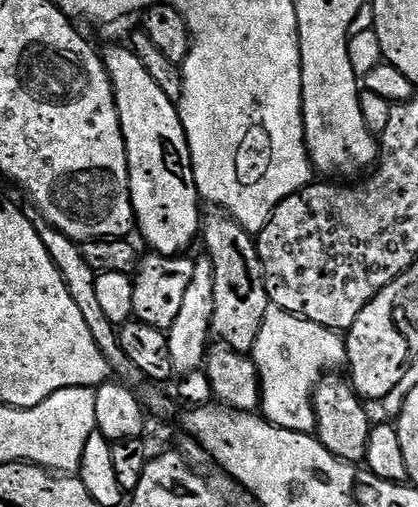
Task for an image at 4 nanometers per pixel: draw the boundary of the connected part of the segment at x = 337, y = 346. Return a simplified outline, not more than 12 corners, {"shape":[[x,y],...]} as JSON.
{"shape":[[271,304],[252,360],[260,407],[313,434],[314,389],[346,339]]}

